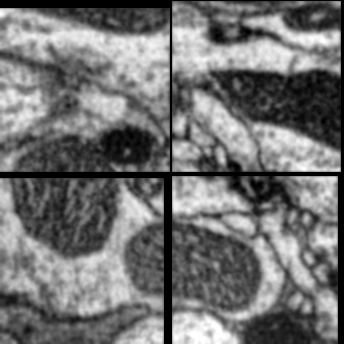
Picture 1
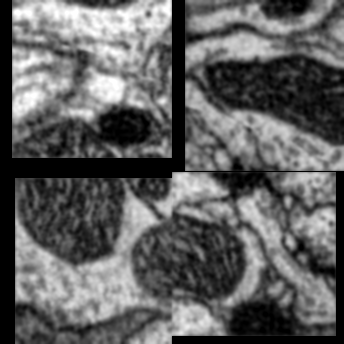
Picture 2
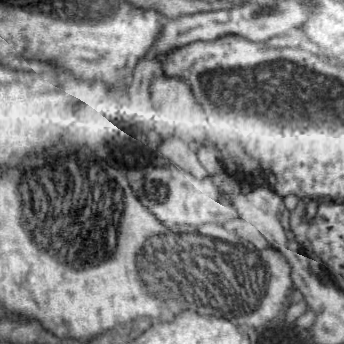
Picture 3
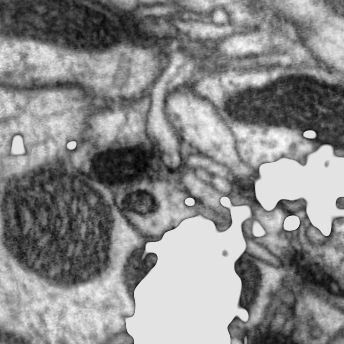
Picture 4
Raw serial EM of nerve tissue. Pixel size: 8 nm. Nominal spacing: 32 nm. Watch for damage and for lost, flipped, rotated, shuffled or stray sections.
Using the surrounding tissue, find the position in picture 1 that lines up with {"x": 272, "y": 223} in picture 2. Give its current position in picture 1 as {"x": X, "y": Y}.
{"x": 290, "y": 237}

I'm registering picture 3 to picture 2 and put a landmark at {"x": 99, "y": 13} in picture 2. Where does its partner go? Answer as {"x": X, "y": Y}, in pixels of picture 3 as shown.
{"x": 85, "y": 30}

